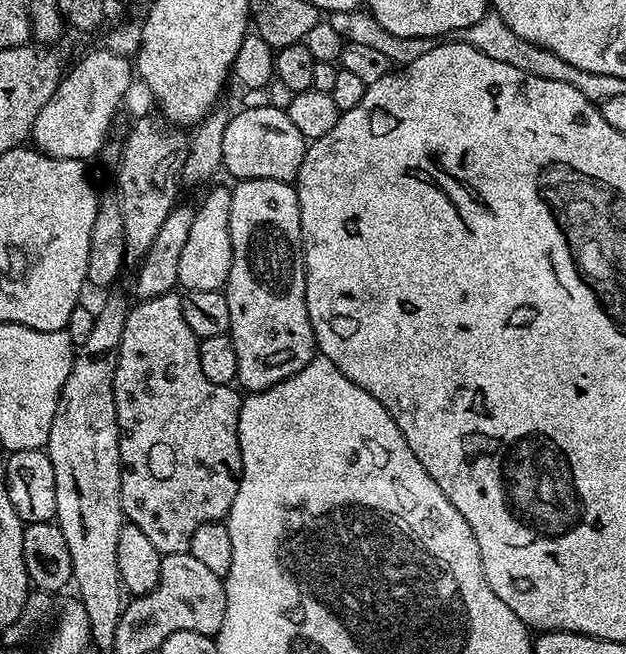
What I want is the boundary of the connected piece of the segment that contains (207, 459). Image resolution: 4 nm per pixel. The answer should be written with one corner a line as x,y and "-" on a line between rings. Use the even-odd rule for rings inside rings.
175,291
162,294
158,298
150,298
133,303
128,310
126,326
122,330
120,353
114,374
114,406
120,427
120,501
127,523
138,526
146,538
161,554
170,552
187,552
190,538
198,526
215,520
223,521
234,502
234,494
238,494
240,471
242,470
242,450
238,442
238,414
240,413
241,393
227,384
215,384
202,374
202,365
198,362
198,346
200,340
190,330
186,318
182,318
182,299

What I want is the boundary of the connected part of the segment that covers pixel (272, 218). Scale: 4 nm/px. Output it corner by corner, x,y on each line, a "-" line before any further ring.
266,178
241,180
235,186
230,198
232,265
224,297
230,302
230,335
238,354
236,380
251,394
298,374
318,349
306,310
304,247
295,187
287,180

